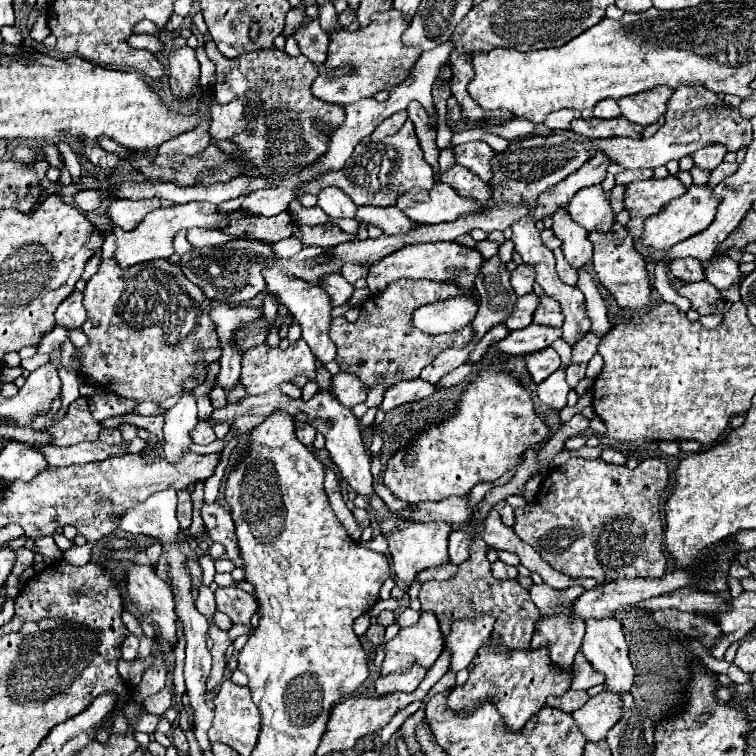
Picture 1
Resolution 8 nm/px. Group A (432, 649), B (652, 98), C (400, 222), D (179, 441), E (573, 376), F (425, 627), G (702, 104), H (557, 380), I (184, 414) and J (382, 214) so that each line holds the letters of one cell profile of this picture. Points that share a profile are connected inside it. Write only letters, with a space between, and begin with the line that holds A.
A F
B
C J
D I
E
G
H

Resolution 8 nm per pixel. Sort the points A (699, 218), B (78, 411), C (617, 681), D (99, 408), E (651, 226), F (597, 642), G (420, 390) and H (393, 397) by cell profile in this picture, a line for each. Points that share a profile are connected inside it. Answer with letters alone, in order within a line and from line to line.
A E
B
C F
D
G H

